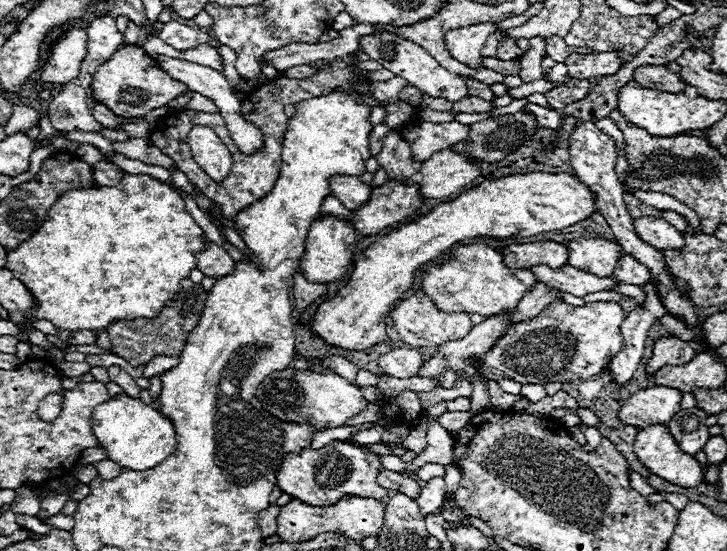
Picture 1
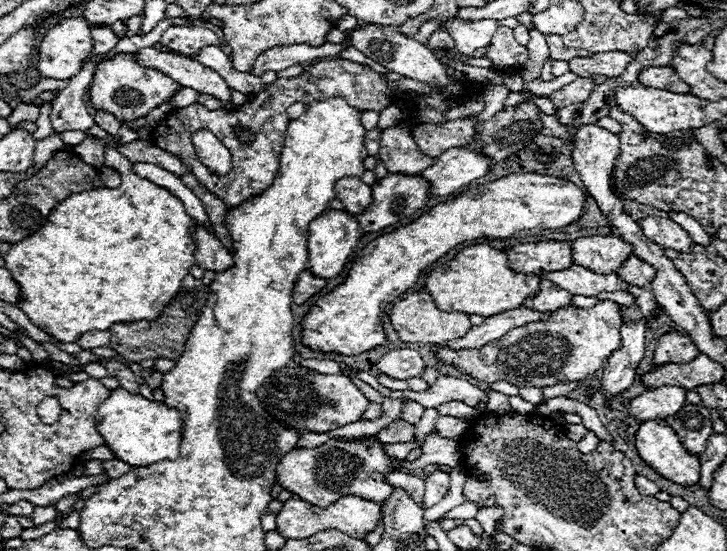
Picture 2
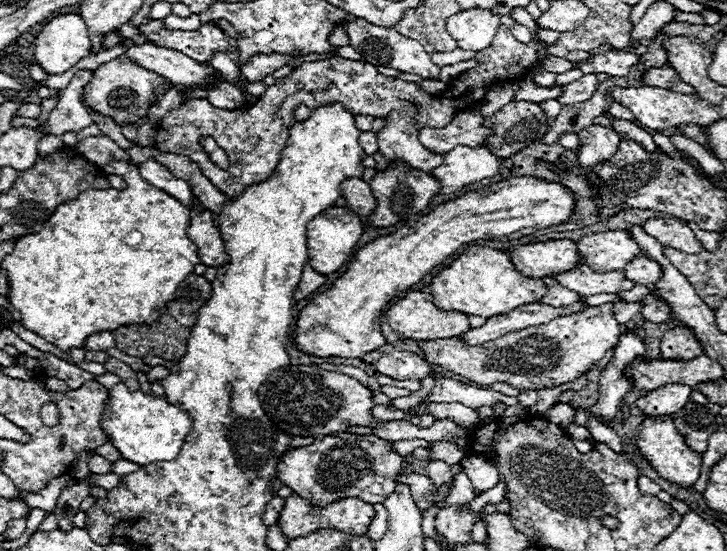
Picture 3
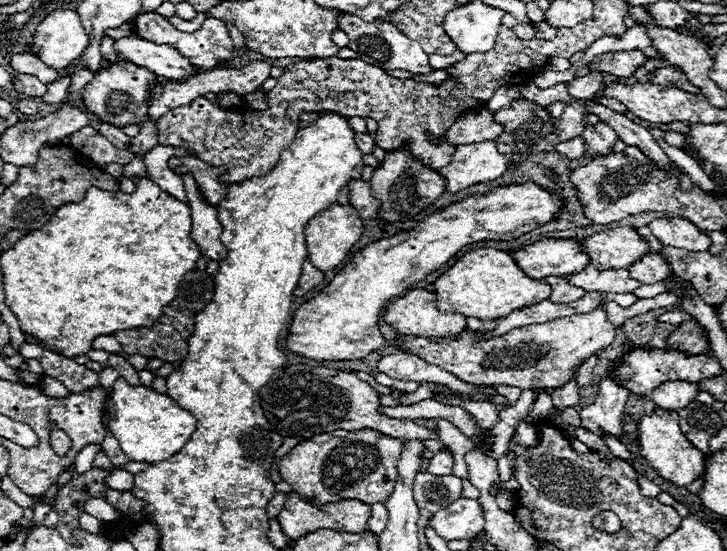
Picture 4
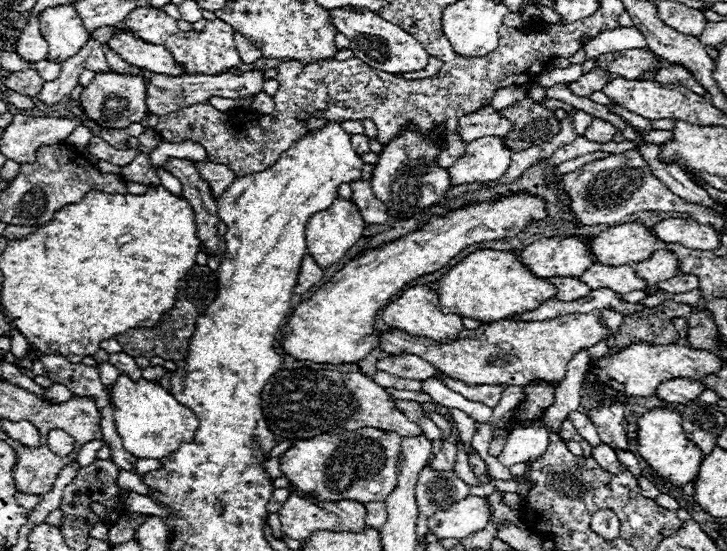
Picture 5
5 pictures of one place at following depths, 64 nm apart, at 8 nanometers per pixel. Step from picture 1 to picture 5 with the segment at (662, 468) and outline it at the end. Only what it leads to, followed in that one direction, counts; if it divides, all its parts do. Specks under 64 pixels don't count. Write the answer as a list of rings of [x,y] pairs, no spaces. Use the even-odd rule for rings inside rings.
[[[654,408],[638,418],[638,452],[656,474],[670,480],[674,486],[684,486],[692,482],[698,476],[704,458],[702,450],[684,436],[680,412],[668,408]]]

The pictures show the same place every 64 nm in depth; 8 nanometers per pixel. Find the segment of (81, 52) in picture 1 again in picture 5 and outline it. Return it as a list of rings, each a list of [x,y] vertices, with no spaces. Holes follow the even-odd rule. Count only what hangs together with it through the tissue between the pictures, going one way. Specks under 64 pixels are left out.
[[[50,6],[40,16],[40,34],[48,44],[48,62],[72,58],[86,42],[88,32],[72,6]]]

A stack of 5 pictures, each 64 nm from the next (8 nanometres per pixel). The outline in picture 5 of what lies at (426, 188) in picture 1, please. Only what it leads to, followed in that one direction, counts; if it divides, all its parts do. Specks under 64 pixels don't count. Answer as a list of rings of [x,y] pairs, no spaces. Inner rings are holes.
[[[486,136],[466,144],[466,154],[448,168],[452,186],[470,182],[490,182],[506,174],[512,152],[502,146],[502,138]]]

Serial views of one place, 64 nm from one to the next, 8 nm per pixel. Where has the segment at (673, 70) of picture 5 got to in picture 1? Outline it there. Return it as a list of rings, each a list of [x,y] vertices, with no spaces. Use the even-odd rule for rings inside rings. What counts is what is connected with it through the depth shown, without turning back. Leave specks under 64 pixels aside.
[[[640,66],[634,70],[634,82],[638,86],[650,86],[652,90],[684,90],[686,82],[666,66]]]

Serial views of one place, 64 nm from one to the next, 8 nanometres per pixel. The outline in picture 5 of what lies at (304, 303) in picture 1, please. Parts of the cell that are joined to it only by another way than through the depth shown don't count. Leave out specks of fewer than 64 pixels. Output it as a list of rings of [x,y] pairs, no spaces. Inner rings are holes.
[[[310,254],[304,256],[302,260],[302,268],[300,268],[300,276],[298,276],[298,284],[294,286],[294,294],[304,294],[308,292],[316,282],[322,280],[322,268],[318,268],[312,260]]]

